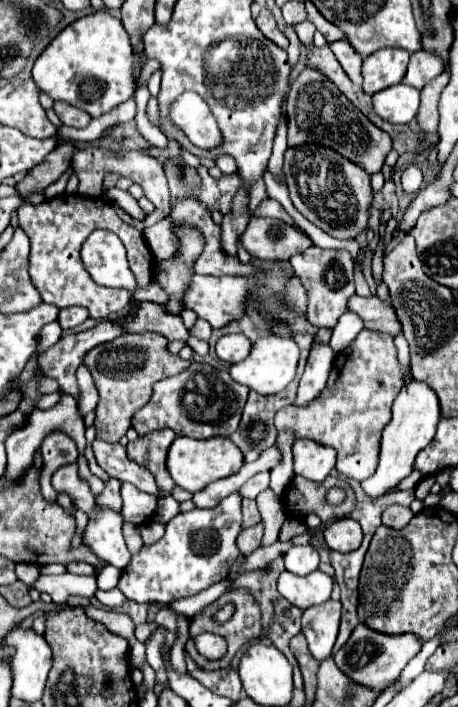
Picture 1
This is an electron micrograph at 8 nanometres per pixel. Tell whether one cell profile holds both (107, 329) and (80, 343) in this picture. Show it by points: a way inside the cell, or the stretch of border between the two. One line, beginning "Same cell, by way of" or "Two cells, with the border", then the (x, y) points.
Same cell, by way of (93, 340)

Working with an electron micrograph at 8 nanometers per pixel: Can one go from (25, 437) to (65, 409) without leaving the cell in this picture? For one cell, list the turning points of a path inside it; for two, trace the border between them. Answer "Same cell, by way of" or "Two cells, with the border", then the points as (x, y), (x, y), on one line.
Same cell, by way of (43, 422)

